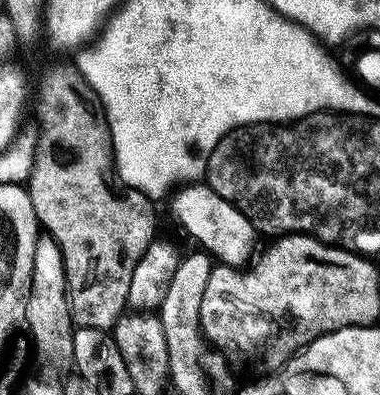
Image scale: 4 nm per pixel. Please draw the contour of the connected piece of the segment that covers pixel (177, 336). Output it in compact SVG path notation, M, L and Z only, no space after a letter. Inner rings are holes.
M198 252L180 257L177 272L173 272L173 280L169 280L169 292L165 292L163 305L157 313L161 320L161 328L165 328L165 344L169 348L169 375L172 372L223 372L227 360L223 353L210 345L203 337L201 320L201 296L205 296L205 288L209 288L209 276L213 259L210 253Z

